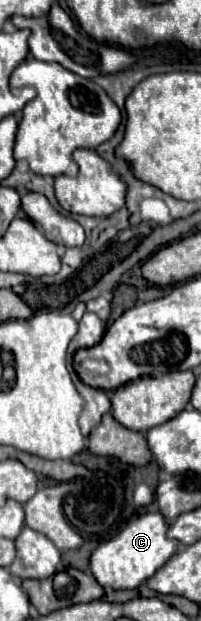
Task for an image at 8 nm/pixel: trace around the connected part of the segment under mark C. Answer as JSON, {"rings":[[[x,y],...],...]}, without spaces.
{"rings":[[[148,511],[144,515],[132,517],[128,523],[124,523],[124,527],[116,533],[116,537],[112,537],[96,547],[96,551],[90,557],[92,575],[98,579],[98,583],[102,587],[112,587],[112,589],[136,589],[136,587],[144,585],[146,579],[150,579],[150,575],[154,575],[154,571],[158,571],[160,567],[164,567],[168,563],[168,559],[178,551],[178,541],[170,539],[166,535],[168,527],[170,527],[170,523],[160,511]]]}

